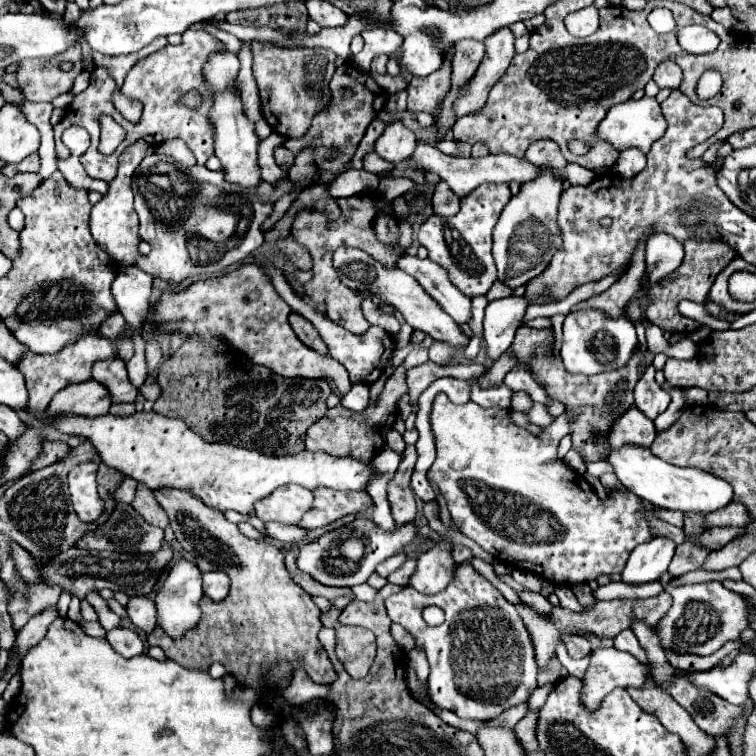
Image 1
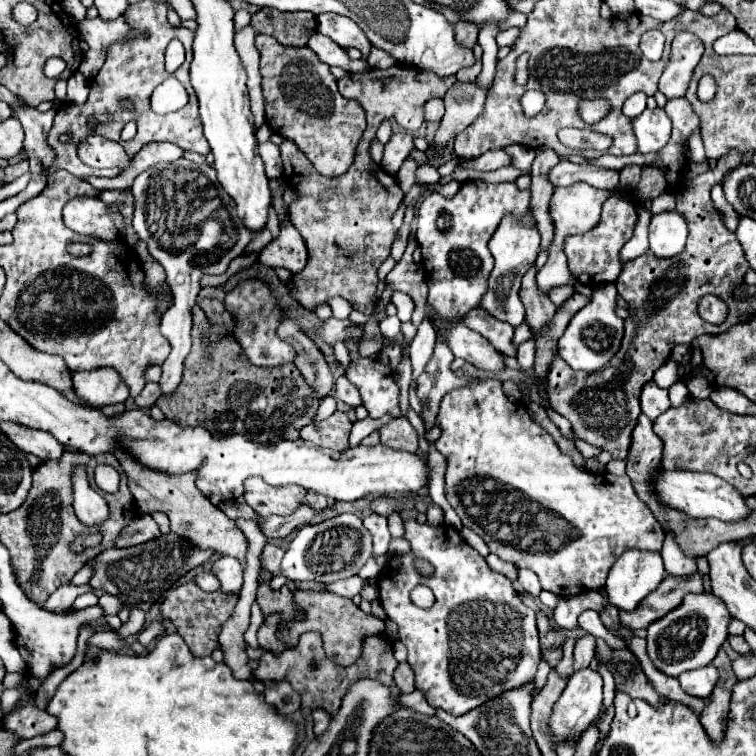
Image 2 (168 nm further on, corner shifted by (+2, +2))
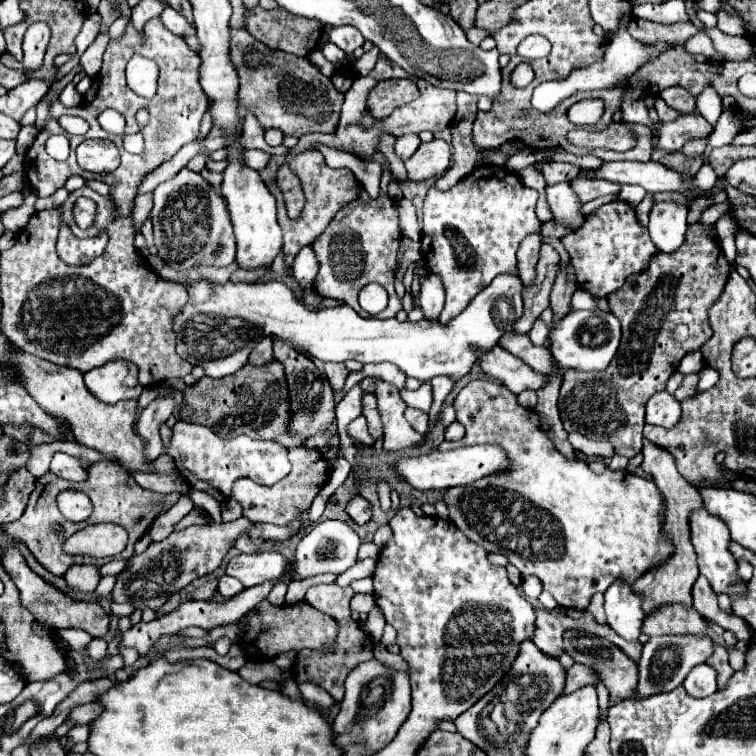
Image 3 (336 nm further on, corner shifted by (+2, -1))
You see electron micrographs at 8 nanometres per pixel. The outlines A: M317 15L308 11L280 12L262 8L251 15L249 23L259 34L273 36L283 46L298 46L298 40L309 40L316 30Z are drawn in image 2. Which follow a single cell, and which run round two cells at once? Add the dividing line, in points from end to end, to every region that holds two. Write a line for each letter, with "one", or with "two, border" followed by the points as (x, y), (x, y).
A: one

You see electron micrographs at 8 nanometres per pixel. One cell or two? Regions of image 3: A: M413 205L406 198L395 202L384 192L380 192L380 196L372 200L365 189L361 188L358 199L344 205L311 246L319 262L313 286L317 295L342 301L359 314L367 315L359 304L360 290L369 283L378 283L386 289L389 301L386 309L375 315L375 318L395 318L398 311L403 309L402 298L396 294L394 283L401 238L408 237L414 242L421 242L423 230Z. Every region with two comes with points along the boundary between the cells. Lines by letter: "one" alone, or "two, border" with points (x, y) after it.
A: two, border (396, 202), (397, 224), (403, 236)

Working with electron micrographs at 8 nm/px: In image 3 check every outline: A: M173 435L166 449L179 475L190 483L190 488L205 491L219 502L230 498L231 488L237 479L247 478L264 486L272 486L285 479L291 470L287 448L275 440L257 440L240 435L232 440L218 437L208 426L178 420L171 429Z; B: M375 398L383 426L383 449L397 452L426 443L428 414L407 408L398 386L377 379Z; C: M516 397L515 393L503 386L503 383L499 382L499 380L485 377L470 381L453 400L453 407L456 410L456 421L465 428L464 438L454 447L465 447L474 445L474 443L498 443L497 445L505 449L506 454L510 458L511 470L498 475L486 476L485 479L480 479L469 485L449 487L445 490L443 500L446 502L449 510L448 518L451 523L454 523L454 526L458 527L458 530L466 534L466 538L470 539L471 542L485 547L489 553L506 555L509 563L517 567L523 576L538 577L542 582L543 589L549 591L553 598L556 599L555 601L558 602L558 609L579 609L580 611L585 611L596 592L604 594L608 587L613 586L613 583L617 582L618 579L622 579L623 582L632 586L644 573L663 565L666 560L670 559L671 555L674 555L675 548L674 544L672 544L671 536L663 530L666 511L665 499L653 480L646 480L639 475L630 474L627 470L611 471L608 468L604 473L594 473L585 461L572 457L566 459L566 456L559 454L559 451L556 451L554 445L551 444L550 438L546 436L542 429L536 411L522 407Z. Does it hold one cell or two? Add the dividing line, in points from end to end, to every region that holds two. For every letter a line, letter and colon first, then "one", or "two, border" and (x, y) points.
A: one
B: two, border (406, 407), (404, 411), (405, 419), (415, 429), (424, 433)
C: one

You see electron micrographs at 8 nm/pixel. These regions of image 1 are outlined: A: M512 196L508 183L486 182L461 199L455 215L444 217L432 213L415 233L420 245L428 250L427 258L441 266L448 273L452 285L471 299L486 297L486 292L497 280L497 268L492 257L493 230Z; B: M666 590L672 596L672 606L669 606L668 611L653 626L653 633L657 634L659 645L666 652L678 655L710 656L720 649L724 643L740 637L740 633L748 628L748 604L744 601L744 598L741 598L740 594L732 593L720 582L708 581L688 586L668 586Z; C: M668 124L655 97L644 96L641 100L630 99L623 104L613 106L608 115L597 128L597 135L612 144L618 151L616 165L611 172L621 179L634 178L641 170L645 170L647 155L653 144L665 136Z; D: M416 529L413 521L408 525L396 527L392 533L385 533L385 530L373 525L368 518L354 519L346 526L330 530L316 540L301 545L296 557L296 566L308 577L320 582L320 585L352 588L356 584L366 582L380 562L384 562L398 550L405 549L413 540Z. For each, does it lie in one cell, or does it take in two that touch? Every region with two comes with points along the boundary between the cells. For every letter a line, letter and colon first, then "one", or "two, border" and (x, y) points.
A: one
B: one
C: two, border (618, 152), (621, 149), (636, 148), (646, 155)
D: one

